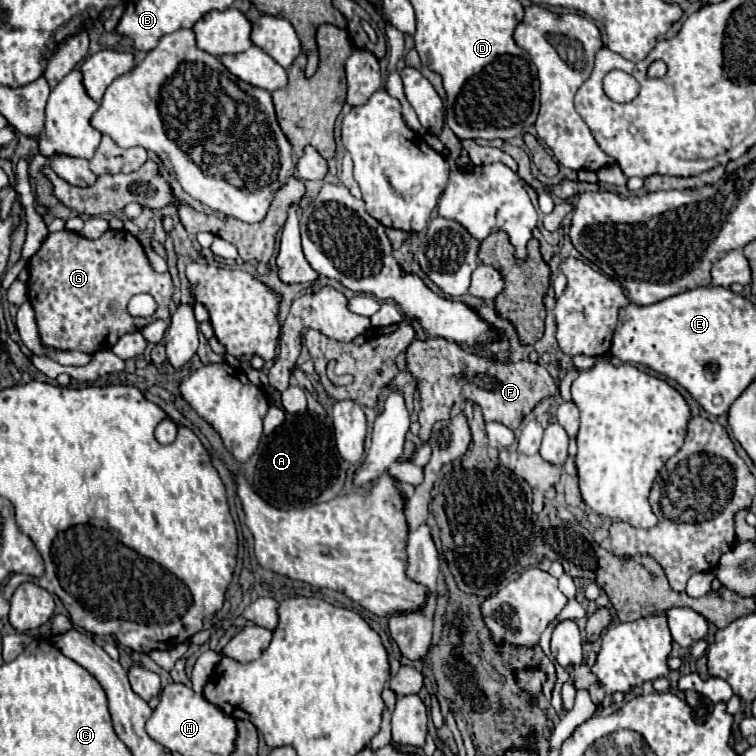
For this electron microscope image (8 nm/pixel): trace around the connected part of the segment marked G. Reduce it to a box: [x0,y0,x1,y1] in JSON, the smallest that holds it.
[28,230,174,354]

